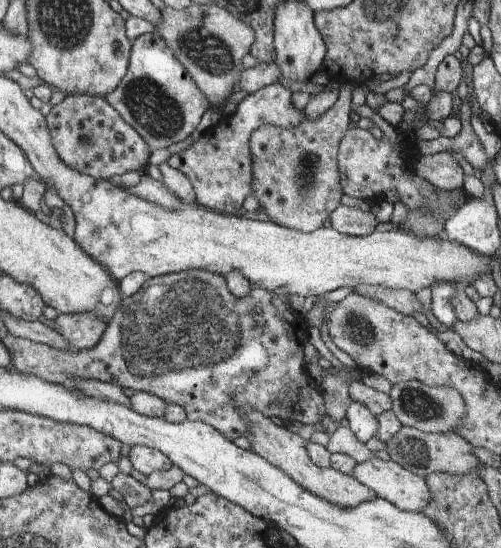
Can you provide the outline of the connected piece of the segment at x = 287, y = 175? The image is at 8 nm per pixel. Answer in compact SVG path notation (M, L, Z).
M352 83L340 84L338 100L318 118L304 118L293 127L262 125L251 134L252 165L251 195L259 202L260 209L277 225L303 233L313 233L324 227L324 222L332 217L339 206L344 206L343 198L348 193L342 187L338 154L343 138L354 123L352 114L356 114L356 102L352 102Z

